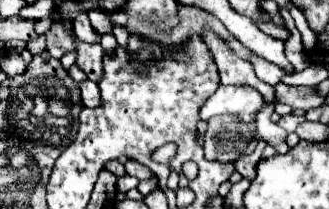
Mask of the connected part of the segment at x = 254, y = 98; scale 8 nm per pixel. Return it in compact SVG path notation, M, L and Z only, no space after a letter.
M220 86L202 106L202 120L216 115L230 114L240 118L250 128L250 140L256 142L256 114L264 106L264 98L252 86Z

